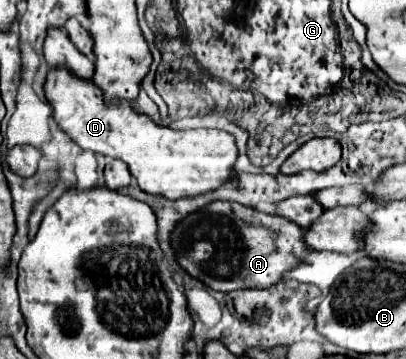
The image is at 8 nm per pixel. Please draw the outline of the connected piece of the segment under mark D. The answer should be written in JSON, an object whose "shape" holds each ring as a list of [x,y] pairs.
{"shape":[[[51,69],[49,77],[45,81],[45,97],[49,105],[53,107],[53,119],[61,129],[81,147],[89,149],[99,155],[121,159],[129,165],[129,173],[135,177],[137,185],[151,195],[165,195],[165,197],[187,197],[187,195],[199,195],[205,191],[211,191],[219,187],[225,179],[233,175],[231,167],[237,159],[237,147],[233,135],[219,131],[219,129],[187,129],[177,131],[169,127],[159,127],[151,117],[137,113],[127,101],[123,99],[111,99],[105,101],[105,95],[99,87],[95,87],[93,81],[73,81],[65,69]]]}

